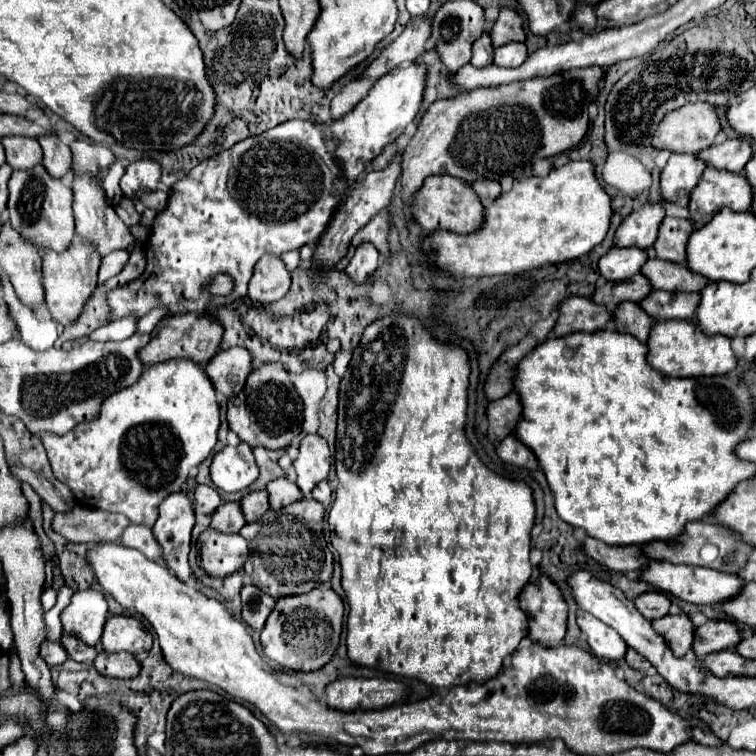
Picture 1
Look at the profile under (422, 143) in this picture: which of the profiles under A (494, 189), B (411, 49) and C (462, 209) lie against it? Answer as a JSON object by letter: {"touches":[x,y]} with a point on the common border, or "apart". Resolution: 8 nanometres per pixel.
{"A":{"touches":[485,180]},"B":"apart","C":{"touches":[435,175]}}

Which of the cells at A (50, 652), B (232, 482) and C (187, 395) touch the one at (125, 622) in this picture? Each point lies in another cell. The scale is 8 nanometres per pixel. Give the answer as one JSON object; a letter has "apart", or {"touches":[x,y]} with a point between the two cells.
{"A":"apart","B":"apart","C":"apart"}

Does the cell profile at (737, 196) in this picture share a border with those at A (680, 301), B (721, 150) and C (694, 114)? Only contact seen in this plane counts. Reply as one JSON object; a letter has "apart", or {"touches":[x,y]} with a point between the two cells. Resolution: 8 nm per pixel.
{"A":"apart","B":{"touches":[725,169]},"C":"apart"}

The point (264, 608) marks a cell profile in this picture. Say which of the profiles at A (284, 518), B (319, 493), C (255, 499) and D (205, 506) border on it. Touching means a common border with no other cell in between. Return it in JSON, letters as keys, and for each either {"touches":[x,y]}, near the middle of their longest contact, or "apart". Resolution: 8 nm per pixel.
{"A":{"touches":[264,591]},"B":"apart","C":"apart","D":"apart"}

